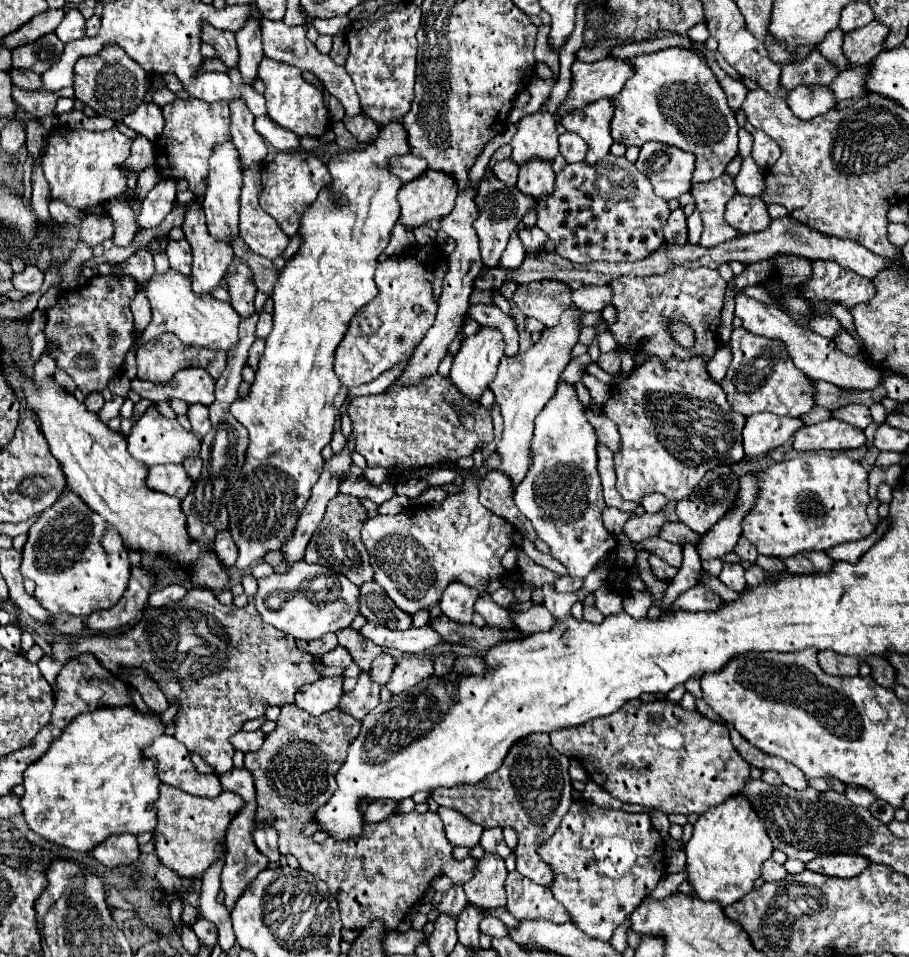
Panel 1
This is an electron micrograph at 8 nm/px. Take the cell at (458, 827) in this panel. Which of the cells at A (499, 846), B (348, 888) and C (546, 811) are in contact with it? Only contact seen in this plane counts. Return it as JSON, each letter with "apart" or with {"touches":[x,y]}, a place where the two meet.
{"A":{"touches":[480,836]},"B":{"touches":[444,830]},"C":{"touches":[464,815]}}

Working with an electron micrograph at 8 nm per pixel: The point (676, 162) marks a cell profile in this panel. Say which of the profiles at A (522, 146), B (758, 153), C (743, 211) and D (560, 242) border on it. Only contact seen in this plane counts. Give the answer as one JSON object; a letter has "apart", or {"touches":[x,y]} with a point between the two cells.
{"A":"apart","B":"apart","C":"apart","D":{"touches":[650,183]}}

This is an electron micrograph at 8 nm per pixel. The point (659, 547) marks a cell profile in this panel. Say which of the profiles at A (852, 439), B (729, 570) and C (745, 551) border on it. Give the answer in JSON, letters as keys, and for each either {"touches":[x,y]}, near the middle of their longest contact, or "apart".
{"A":"apart","B":"apart","C":"apart"}

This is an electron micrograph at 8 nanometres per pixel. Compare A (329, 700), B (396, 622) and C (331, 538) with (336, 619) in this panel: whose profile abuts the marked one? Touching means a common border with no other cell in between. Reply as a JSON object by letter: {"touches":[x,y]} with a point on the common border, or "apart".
{"A":"apart","B":{"touches":[358,600]},"C":{"touches":[332,570]}}

